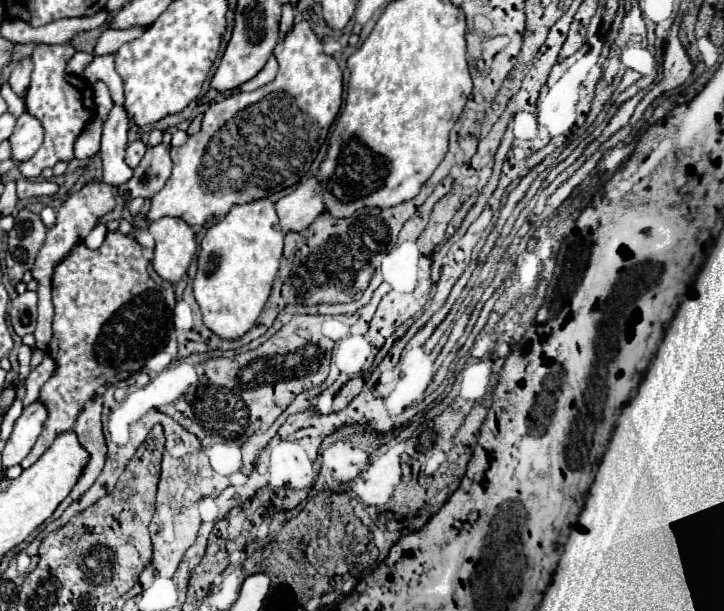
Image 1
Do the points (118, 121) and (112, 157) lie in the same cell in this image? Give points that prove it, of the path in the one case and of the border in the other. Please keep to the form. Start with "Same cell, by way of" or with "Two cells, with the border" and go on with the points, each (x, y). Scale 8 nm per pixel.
Same cell, by way of (109, 129)

